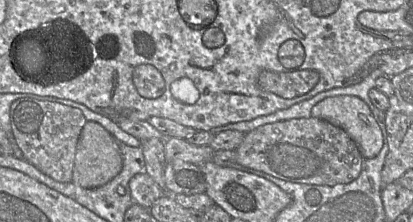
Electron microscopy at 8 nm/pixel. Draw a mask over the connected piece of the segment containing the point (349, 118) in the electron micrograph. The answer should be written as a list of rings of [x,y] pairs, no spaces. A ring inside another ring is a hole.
[[[358,96],[327,97],[312,108],[311,116],[343,129],[356,143],[364,159],[376,157],[383,147],[383,135],[380,126],[367,104]]]

